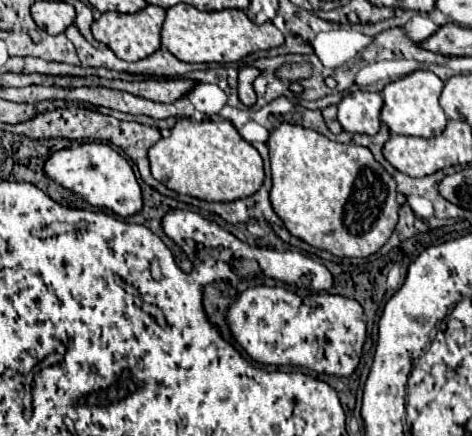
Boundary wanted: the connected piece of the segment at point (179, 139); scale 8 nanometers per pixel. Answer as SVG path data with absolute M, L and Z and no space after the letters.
M179 119L177 125L171 129L171 135L165 139L159 139L149 149L149 161L151 161L151 173L153 177L163 183L165 187L185 193L197 199L205 201L237 201L243 197L253 195L263 185L263 161L259 151L247 143L231 121L191 121L191 119Z

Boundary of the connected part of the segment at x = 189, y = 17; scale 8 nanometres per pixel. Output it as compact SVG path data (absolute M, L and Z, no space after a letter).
M179 3L167 9L167 19L161 29L161 47L185 63L233 63L259 49L279 45L283 45L283 33L271 21L255 25L239 9L199 11L191 5Z

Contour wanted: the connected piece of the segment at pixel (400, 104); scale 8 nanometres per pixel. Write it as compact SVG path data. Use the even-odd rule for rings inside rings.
M415 71L409 73L397 81L391 81L383 91L383 111L381 111L381 121L389 127L391 133L397 135L413 135L413 137L435 137L439 135L445 125L447 117L439 105L439 95L443 89L443 81L431 73L431 71Z

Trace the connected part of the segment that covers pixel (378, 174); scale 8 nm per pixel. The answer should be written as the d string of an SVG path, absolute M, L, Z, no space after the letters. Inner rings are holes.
M281 123L271 131L267 147L273 175L271 205L291 235L337 257L369 257L385 245L397 225L397 191L393 177L373 159L367 147L337 143L313 129L291 123Z

